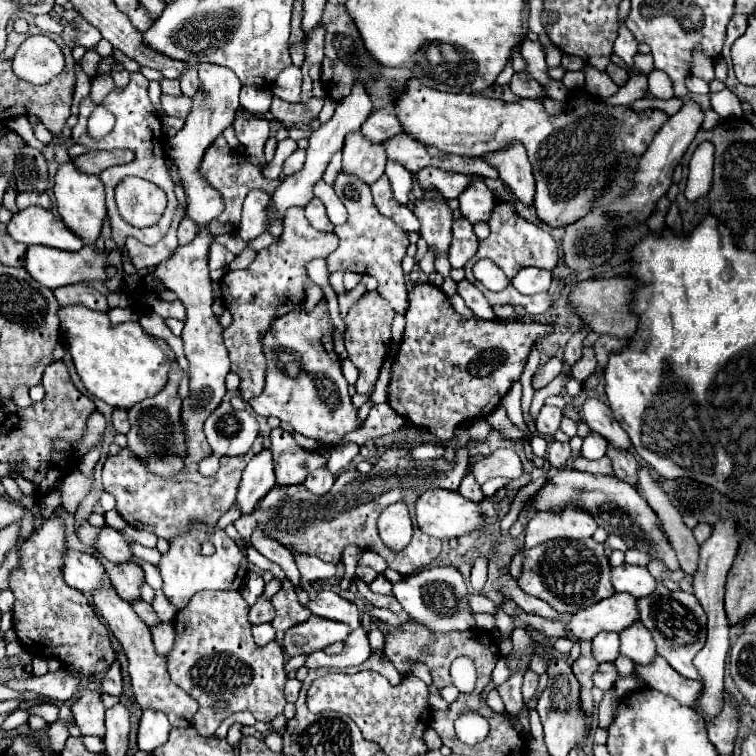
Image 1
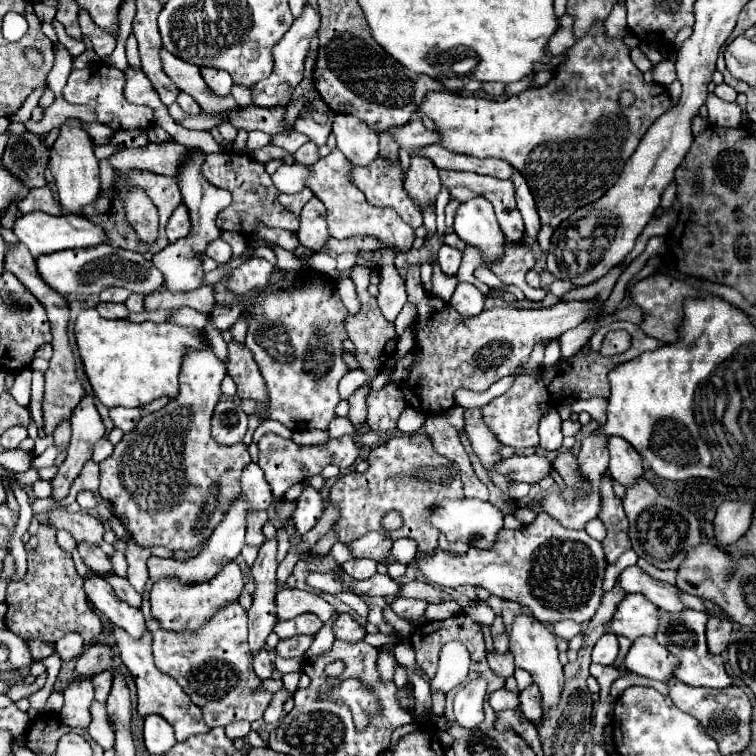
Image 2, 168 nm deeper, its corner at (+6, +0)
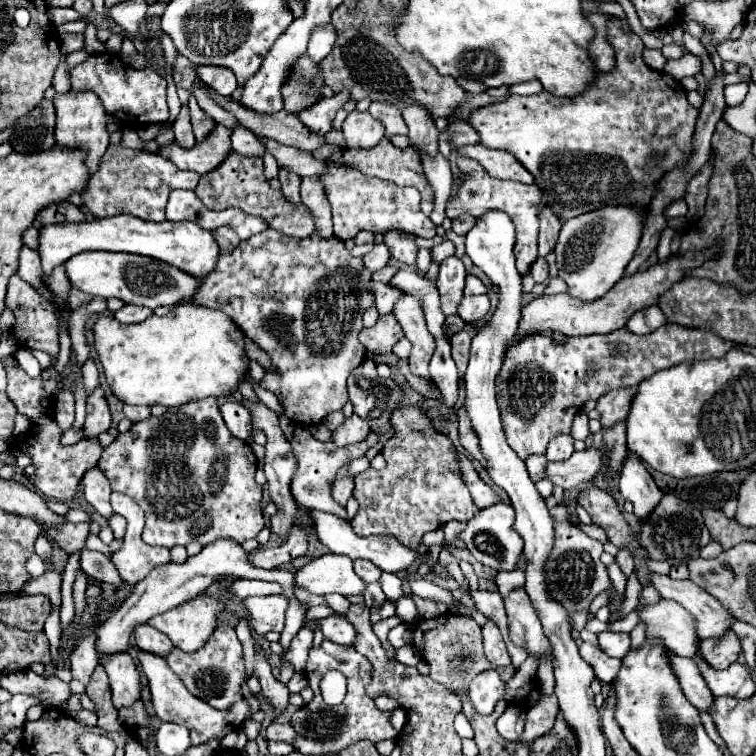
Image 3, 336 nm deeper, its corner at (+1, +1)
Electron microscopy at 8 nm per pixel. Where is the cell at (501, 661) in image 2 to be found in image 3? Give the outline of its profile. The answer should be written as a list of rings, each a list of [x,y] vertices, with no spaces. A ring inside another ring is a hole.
[[[488,621],[482,627],[482,635],[484,635],[484,651],[486,657],[494,663],[494,665],[510,665],[510,655],[506,651],[506,645],[502,641],[502,635],[496,627],[494,621]]]

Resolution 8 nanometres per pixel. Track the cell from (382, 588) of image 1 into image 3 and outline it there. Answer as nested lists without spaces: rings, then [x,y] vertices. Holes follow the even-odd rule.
[[[412,579],[412,581],[408,581],[408,583],[410,583],[412,593],[414,593],[414,595],[420,595],[420,597],[424,597],[424,599],[440,599],[440,601],[444,601],[446,605],[450,605],[450,603],[454,601],[450,591],[438,587],[438,585],[432,583],[430,579]]]

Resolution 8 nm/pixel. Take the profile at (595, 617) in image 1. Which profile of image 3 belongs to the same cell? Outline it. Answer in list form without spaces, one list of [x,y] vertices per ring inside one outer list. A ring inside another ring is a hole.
[[[662,599],[656,605],[640,609],[640,619],[646,623],[646,635],[660,639],[672,653],[680,657],[694,657],[698,653],[700,637],[696,621],[676,601]]]

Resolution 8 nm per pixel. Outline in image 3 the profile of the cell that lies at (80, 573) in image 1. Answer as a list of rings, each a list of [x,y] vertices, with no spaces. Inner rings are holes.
[[[138,625],[136,627],[136,645],[138,645],[138,649],[142,649],[146,653],[154,653],[158,657],[166,657],[168,651],[174,649],[170,639],[164,637],[164,633],[156,631],[150,625]]]

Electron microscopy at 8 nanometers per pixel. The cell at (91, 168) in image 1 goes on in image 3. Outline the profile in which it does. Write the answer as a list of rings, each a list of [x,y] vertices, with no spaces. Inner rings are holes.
[[[216,125],[216,129],[194,149],[182,149],[176,143],[172,143],[162,147],[160,155],[172,161],[178,169],[190,169],[204,175],[208,171],[214,171],[220,163],[224,163],[224,159],[232,151],[230,135],[232,135],[230,129]]]

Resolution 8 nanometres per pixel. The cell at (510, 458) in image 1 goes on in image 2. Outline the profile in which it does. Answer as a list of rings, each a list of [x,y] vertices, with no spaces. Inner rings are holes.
[[[531,454],[531,456],[511,456],[511,458],[503,458],[503,464],[499,464],[499,472],[507,472],[507,476],[511,476],[511,480],[517,482],[539,482],[541,478],[545,478],[551,472],[551,462],[543,456]]]

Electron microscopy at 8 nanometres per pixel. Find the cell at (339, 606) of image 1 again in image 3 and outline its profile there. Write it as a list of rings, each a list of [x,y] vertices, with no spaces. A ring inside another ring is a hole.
[[[266,595],[266,597],[246,597],[244,601],[246,617],[250,619],[250,629],[264,637],[270,631],[282,633],[284,613],[288,599],[284,595]]]

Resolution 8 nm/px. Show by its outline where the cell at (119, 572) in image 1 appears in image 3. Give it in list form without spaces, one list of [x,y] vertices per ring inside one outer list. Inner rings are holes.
[[[66,523],[64,527],[56,527],[56,531],[46,531],[44,533],[50,541],[58,543],[66,553],[74,553],[84,549],[84,541],[88,535],[88,525],[86,523]]]

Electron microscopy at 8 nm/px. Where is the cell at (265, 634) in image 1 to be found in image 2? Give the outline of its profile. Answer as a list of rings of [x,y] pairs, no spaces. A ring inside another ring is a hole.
[[[261,648],[261,650],[253,656],[253,670],[255,670],[255,674],[257,674],[261,680],[271,678],[273,662],[271,662],[271,654],[269,654],[265,648]]]

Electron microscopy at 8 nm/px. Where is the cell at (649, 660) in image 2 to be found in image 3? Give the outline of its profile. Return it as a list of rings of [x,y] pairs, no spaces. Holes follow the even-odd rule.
[[[668,655],[674,673],[678,675],[680,687],[686,695],[686,699],[700,711],[708,713],[708,707],[712,707],[712,699],[714,695],[708,691],[708,685],[704,683],[700,669],[696,665],[694,659],[686,659],[686,657],[678,657],[678,655]]]

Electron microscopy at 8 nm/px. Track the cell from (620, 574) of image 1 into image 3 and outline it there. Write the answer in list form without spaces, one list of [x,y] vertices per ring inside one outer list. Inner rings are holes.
[[[650,573],[650,583],[660,591],[664,599],[680,603],[694,615],[700,639],[722,639],[728,631],[732,631],[732,621],[736,617],[724,609],[718,599],[696,587],[692,581],[676,581],[668,575]]]

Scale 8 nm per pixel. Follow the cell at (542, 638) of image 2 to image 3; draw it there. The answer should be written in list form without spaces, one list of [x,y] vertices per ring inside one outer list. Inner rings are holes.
[[[524,587],[512,589],[504,597],[504,607],[508,615],[508,629],[510,639],[514,645],[526,647],[530,655],[536,655],[538,659],[542,655],[548,655],[552,659],[550,641],[542,633],[542,623],[524,591]]]

